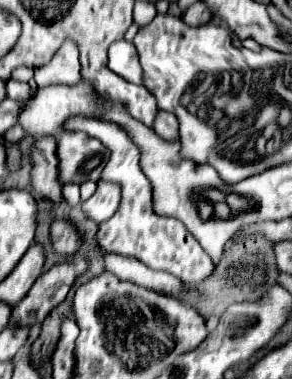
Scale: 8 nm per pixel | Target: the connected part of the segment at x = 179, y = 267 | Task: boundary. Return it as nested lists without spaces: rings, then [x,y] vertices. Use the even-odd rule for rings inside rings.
[[[71,121],[71,125],[67,125],[67,131],[83,131],[91,137],[101,139],[103,145],[111,149],[111,161],[107,163],[107,169],[103,169],[103,179],[117,181],[123,187],[123,197],[117,213],[109,221],[99,225],[97,241],[101,249],[105,253],[135,257],[147,267],[155,271],[167,271],[185,283],[203,281],[213,269],[211,257],[203,251],[195,237],[191,237],[191,233],[183,229],[179,221],[175,221],[173,217],[155,217],[155,213],[151,211],[151,183],[139,169],[139,153],[135,153],[135,145],[127,141],[127,133],[123,133],[123,129],[117,129],[117,125],[103,125],[103,121]]]

